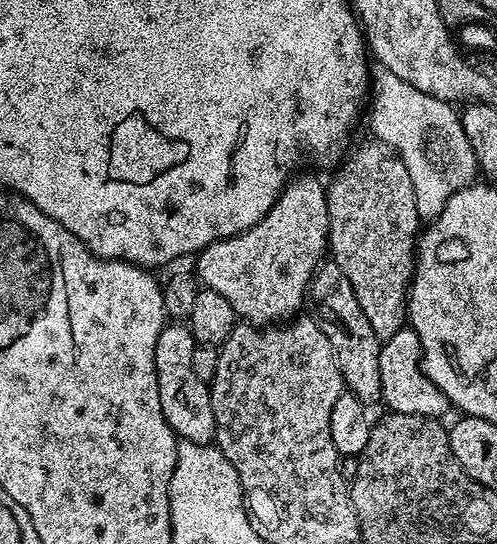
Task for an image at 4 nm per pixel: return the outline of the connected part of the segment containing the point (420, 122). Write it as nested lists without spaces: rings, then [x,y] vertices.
[[[380,69],[377,72],[370,83],[366,123],[368,119],[373,133],[377,135],[373,136],[387,144],[406,165],[421,220],[437,219],[448,198],[477,178],[474,149],[462,129],[457,108],[451,102],[414,89],[390,71]]]

